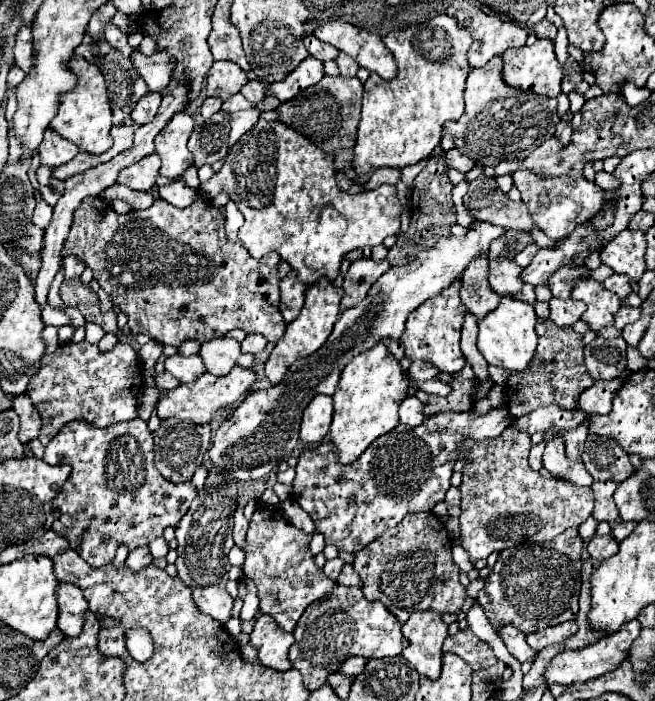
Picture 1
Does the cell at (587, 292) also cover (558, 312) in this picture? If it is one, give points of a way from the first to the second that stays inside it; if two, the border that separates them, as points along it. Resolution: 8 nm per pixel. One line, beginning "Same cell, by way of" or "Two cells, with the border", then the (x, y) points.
Two cells, with the border (570, 298), (581, 300), (586, 304), (587, 310), (581, 319)

